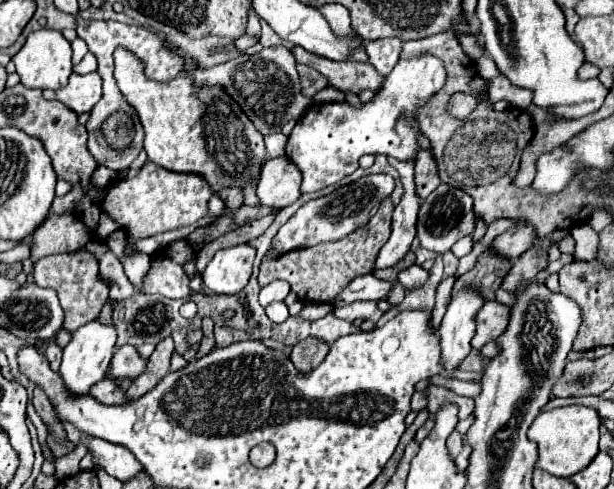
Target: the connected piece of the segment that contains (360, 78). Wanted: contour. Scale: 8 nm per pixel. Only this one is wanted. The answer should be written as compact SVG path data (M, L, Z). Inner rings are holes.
M294 46L292 54L296 62L318 70L330 80L332 86L344 92L360 94L362 90L372 90L376 94L382 88L384 76L378 74L378 70L368 62L330 62L328 58L320 58L302 50L302 46Z

